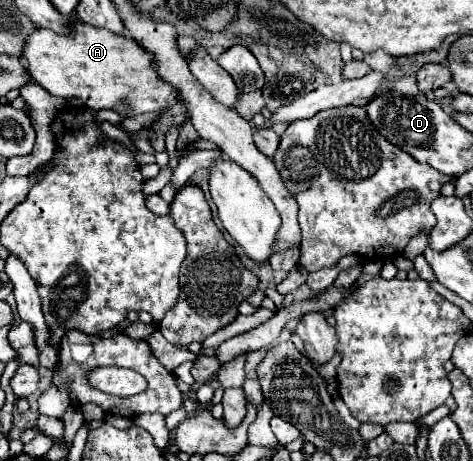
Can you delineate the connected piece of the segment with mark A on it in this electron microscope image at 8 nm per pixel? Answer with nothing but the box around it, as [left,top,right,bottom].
[23,23,173,117]

